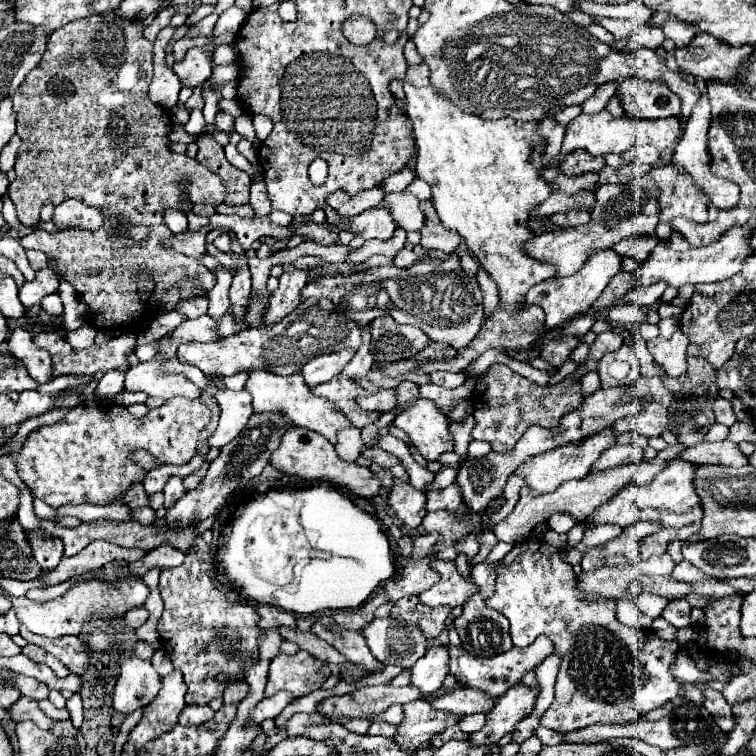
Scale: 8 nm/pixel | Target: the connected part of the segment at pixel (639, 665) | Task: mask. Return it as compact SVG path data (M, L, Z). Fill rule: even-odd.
M528 539L516 545L502 561L492 563L490 567L496 573L496 591L486 599L486 605L500 611L510 621L510 635L516 647L526 647L538 635L550 637L554 643L554 653L560 655L560 671L556 679L556 693L552 705L540 717L540 725L556 729L560 733L576 731L594 723L632 723L636 717L644 715L650 709L662 707L664 703L676 699L680 683L668 673L678 643L648 635L646 631L618 623L614 599L606 599L594 593L588 593L578 587L578 579L560 555L566 549L556 549L546 541ZM558 553L558 563L552 563L552 557Z

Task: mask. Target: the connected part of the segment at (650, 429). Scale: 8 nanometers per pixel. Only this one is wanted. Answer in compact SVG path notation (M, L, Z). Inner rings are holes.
M656 401L646 405L636 417L636 431L644 437L662 435L666 427L668 427L668 409Z

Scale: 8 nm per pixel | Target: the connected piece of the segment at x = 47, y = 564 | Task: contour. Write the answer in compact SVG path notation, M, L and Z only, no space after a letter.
M28 533L26 537L28 537L28 541L30 541L34 559L38 561L40 569L42 569L44 573L56 569L58 563L60 563L60 559L62 559L62 553L64 553L62 541L56 539L56 537L42 539L38 533Z

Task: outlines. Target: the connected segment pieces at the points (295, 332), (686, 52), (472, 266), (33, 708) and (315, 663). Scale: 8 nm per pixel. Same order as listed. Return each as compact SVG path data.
M306 299L298 309L288 313L280 323L250 327L242 333L218 339L214 343L184 343L178 347L178 361L204 371L206 375L234 375L246 369L264 369L278 375L292 375L320 353L338 349L360 349L362 335L358 325L340 311L322 309L318 299Z
M698 33L688 47L676 49L674 57L680 69L704 81L736 79L738 67L750 57L752 47L732 47L706 33Z
M464 252L461 255L460 258L460 265L462 267L462 270L467 274L467 275L472 275L476 276L478 273L478 264L477 262L473 259L472 256L469 255L468 252Z
M20 697L20 699L18 699L10 709L6 709L6 711L8 711L8 715L10 715L10 719L12 719L14 723L20 723L20 721L30 719L30 721L34 721L40 729L50 729L50 727L52 727L52 719L46 717L46 715L40 711L38 703L36 703L34 699L30 699L30 697Z
M298 651L296 655L278 653L270 661L270 673L266 683L266 697L272 697L276 691L290 691L296 697L308 695L332 675L326 663L310 657L308 653Z

